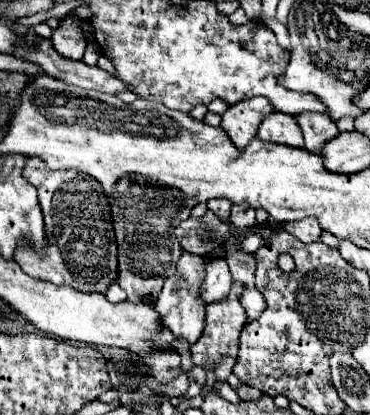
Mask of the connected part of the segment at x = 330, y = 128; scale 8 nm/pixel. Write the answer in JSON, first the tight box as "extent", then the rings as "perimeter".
{"extent":[296,112,338,154],"perimeter":[[[302,112],[296,114],[296,122],[302,128],[304,134],[304,142],[306,142],[306,150],[320,154],[322,146],[326,142],[330,142],[332,138],[336,138],[338,128],[336,124],[330,120],[328,114],[318,114],[318,112]]]}

